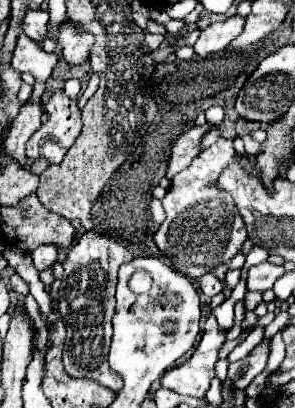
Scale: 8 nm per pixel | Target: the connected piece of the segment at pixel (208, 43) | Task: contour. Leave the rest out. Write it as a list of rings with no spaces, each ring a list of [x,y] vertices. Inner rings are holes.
[[[230,16],[224,22],[214,22],[200,30],[200,38],[194,44],[194,50],[198,56],[206,58],[210,54],[222,52],[244,28],[244,18],[240,16]]]

